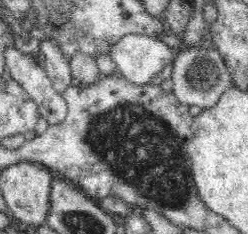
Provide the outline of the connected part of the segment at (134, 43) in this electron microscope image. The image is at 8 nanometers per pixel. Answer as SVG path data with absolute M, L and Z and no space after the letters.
M123 35L111 45L108 55L116 63L117 72L126 80L135 83L136 86L150 85L151 80L163 71L165 65L171 64L173 60L173 48L167 46L162 40L149 35Z

